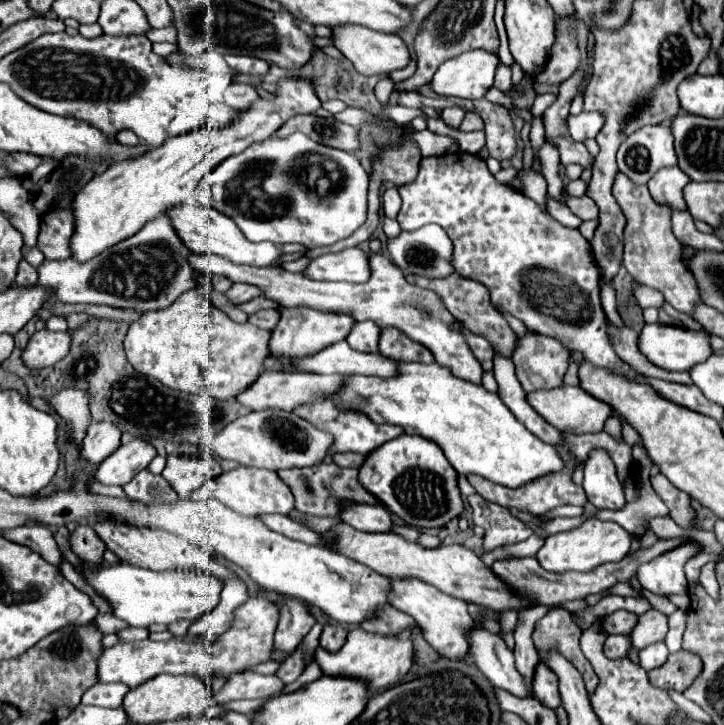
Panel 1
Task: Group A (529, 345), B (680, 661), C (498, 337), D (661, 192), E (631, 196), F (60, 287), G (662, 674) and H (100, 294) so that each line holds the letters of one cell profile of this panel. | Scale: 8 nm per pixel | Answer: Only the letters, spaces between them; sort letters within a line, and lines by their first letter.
A
B G
C
D
E
F H

